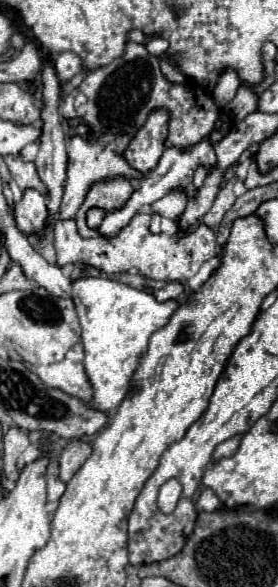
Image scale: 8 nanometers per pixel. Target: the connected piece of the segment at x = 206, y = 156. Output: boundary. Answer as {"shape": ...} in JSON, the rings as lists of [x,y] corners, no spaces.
{"shape":[[[207,137],[203,141],[199,141],[199,145],[193,145],[191,149],[187,149],[187,153],[183,153],[181,149],[165,149],[165,153],[161,155],[157,167],[147,173],[147,177],[143,177],[139,181],[139,189],[133,191],[131,199],[125,203],[123,209],[117,209],[113,213],[109,213],[101,227],[99,227],[99,233],[101,235],[107,235],[107,237],[113,237],[119,229],[123,229],[123,225],[127,225],[131,221],[131,217],[139,211],[141,205],[151,205],[155,203],[159,197],[163,197],[167,191],[171,189],[179,189],[179,187],[189,187],[191,181],[193,181],[193,173],[197,169],[197,165],[203,165],[205,169],[211,169],[215,165],[215,151],[213,151],[213,145],[207,141]]]}

